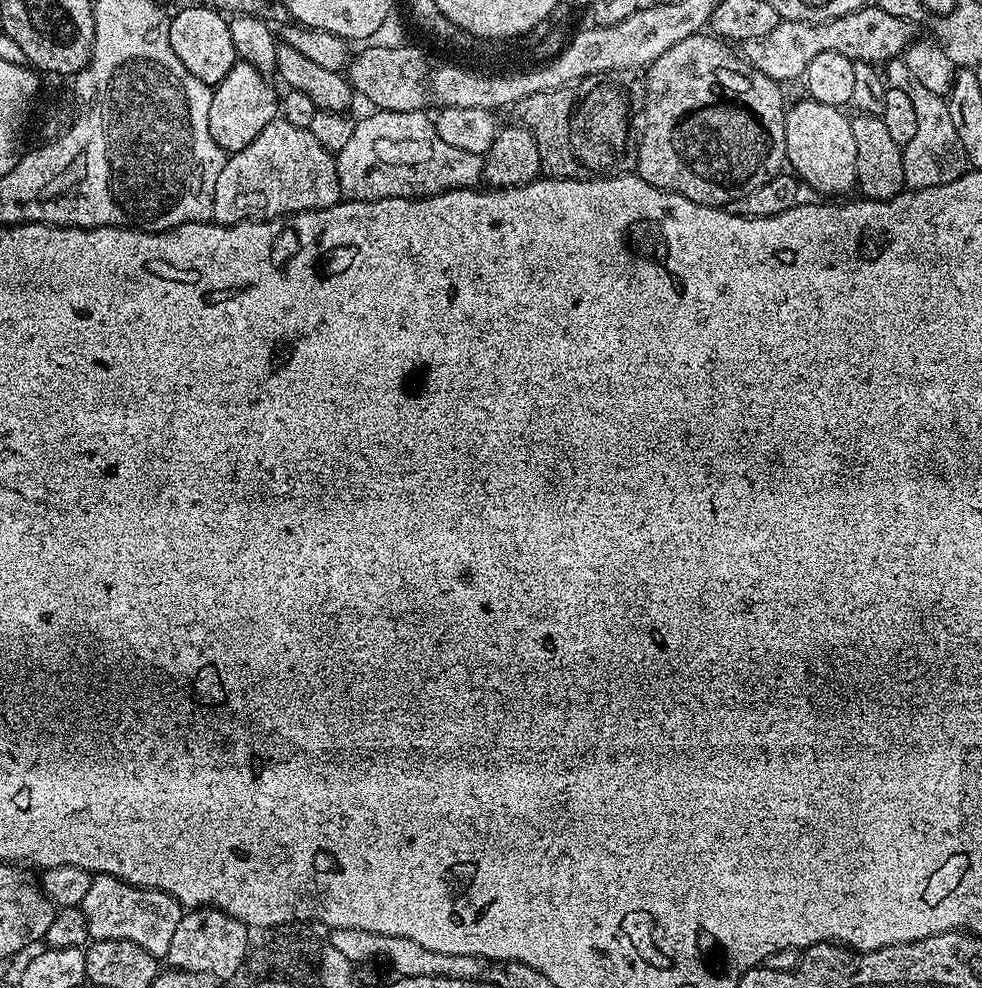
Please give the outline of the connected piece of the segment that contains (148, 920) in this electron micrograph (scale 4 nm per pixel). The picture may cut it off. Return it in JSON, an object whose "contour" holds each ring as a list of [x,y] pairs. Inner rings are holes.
{"contour":[[[99,874],[93,875],[82,907],[92,940],[129,940],[157,958],[167,957],[170,941],[174,939],[178,922],[185,914],[185,909],[169,892],[158,888],[136,888],[117,876]]]}

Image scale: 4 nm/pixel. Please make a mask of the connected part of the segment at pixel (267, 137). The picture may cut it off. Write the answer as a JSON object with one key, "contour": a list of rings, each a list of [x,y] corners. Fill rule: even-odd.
{"contour":[[[277,118],[270,122],[270,126],[266,126],[266,130],[262,130],[262,134],[258,134],[258,138],[254,138],[254,142],[250,142],[250,146],[246,146],[240,152],[231,153],[231,155],[221,163],[218,172],[218,182],[214,186],[214,210],[212,211],[212,220],[217,224],[240,224],[244,220],[274,220],[282,216],[292,216],[296,212],[313,212],[314,210],[329,208],[330,206],[340,203],[341,199],[335,155],[328,152],[326,148],[318,142],[318,138],[314,138],[314,134],[308,132],[307,128],[290,126],[290,122]]]}

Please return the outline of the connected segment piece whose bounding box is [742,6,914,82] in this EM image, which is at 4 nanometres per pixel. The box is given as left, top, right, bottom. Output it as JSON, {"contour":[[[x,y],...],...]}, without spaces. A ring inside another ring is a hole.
{"contour":[[[869,6],[860,8],[857,12],[846,14],[837,20],[827,20],[821,24],[781,20],[777,28],[770,30],[770,34],[766,34],[762,38],[743,41],[742,55],[752,67],[757,68],[762,74],[766,74],[766,78],[777,82],[785,82],[784,80],[799,81],[804,75],[806,66],[810,66],[810,61],[818,54],[837,52],[838,54],[846,54],[846,58],[850,58],[853,62],[867,60],[869,64],[877,66],[883,65],[889,60],[903,57],[904,51],[914,39],[912,28],[914,28],[913,21],[894,18],[891,14],[886,14],[886,10],[878,10],[875,6]]]}

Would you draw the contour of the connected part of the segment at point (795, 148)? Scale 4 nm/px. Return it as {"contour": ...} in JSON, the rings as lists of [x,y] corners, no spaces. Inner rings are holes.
{"contour":[[[801,98],[784,114],[787,167],[803,183],[828,198],[843,197],[840,196],[843,192],[856,188],[858,153],[854,147],[852,121],[847,115],[844,117],[844,114],[839,108],[807,98]]]}

